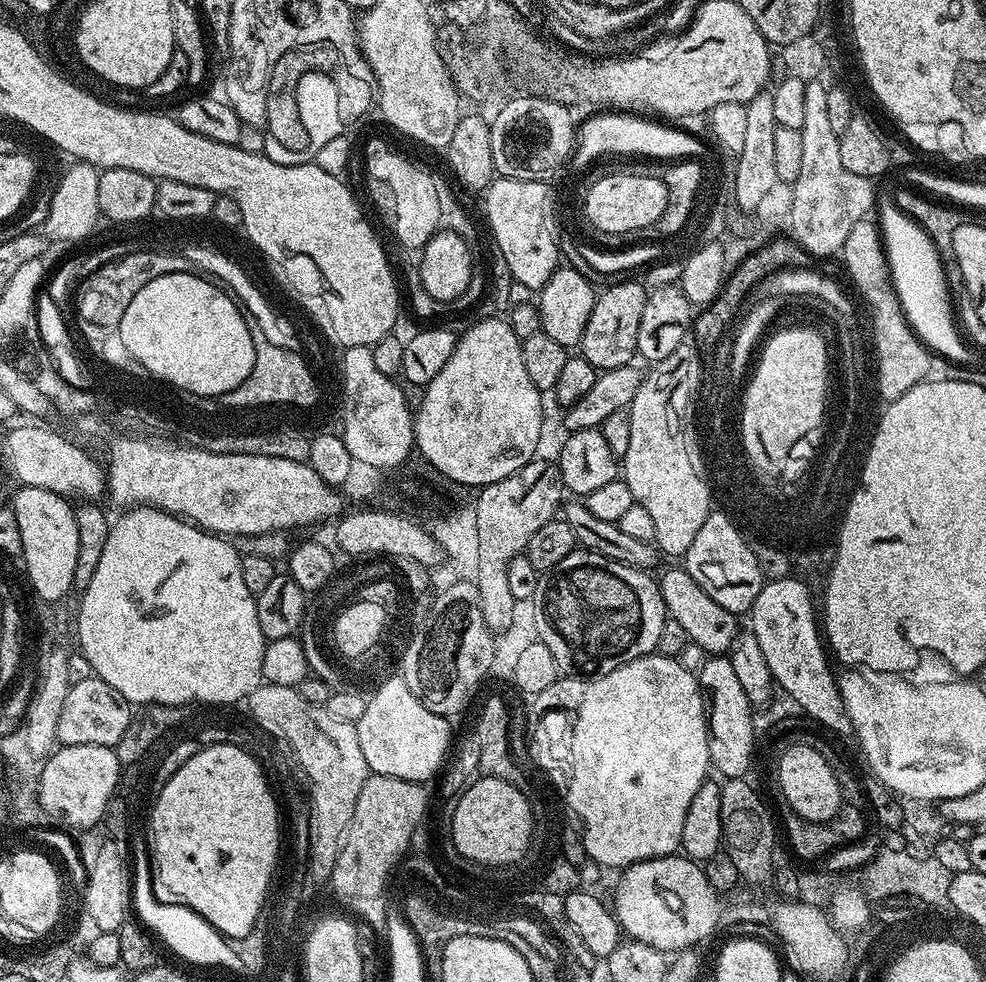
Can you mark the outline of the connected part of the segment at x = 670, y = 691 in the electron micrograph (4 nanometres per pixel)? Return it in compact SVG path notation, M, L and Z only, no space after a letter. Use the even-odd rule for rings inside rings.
M653 654L634 658L634 662L626 662L614 670L597 674L591 678L561 678L554 686L542 690L538 698L541 709L565 708L574 710L578 714L575 740L580 738L582 746L575 746L575 771L570 776L570 794L566 797L566 804L573 808L574 814L581 819L582 826L588 827L586 840L588 842L589 861L601 864L604 868L623 870L629 864L637 864L643 860L653 860L659 856L671 856L680 848L682 838L682 822L686 822L686 810L690 810L690 802L694 794L698 794L698 786L702 786L710 772L708 762L708 717L706 715L706 701L700 690L700 682L695 671L684 669L679 659L671 656Z

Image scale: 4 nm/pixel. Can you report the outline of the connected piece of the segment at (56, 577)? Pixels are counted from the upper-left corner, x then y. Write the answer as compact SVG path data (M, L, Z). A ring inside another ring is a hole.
M17 487L17 492L10 500L10 507L14 518L18 522L18 534L21 538L22 550L27 553L28 565L35 580L36 593L49 602L56 602L63 598L67 592L73 591L74 565L78 562L78 522L73 505L65 497L54 494L45 488Z

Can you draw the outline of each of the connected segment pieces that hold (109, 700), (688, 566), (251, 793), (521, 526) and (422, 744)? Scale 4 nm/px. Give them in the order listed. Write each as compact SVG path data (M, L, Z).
M92 675L82 682L70 686L66 702L58 717L57 745L92 746L93 748L115 748L116 743L126 734L134 715L133 705L128 703L114 686L110 686L99 676Z
M724 512L712 513L710 518L702 522L696 543L682 558L682 567L690 574L690 578L694 578L694 582L698 582L698 586L702 586L702 590L706 590L706 594L710 594L710 598L714 598L714 602L718 602L718 606L723 606L725 610L730 610L734 614L747 613L766 582L762 570L759 569L758 559L741 544L740 537L732 531L732 525L728 524Z
M235 742L226 744L210 744L201 747L193 754L180 769L166 782L161 794L152 805L150 819L156 824L156 864L152 869L152 885L154 894L163 904L177 904L180 907L188 907L189 910L200 913L207 923L216 928L222 935L230 935L240 940L248 938L256 919L260 916L260 907L264 904L264 895L269 895L270 885L274 880L274 872L270 868L272 860L278 854L276 850L276 819L269 800L268 793L264 789L265 782L269 781L266 772L260 769L260 764L248 752L243 752Z
M534 458L522 470L510 474L493 484L485 484L475 497L474 507L478 520L479 553L474 558L482 618L493 634L501 634L516 620L518 601L510 594L506 570L515 556L527 549L530 538L542 530L546 522L557 519L566 496L566 489L560 477L559 463Z
M406 682L376 684L374 690L376 693L367 697L365 710L355 723L358 746L362 746L369 773L428 782L446 764L444 755L448 752L448 739L452 736L449 717L426 710L426 706L414 698L412 687Z

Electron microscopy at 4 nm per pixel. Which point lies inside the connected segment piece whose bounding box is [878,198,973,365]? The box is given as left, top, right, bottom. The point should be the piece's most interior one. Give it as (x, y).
(917, 273)

